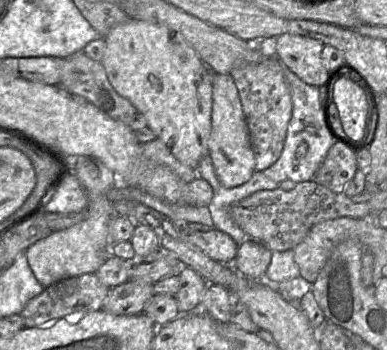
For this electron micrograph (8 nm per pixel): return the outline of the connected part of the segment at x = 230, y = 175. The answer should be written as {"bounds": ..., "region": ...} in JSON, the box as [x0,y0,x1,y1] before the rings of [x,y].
{"bounds":[208,74,256,188],"region":[[[212,74],[211,124],[212,128],[208,140],[208,156],[212,160],[219,182],[225,188],[243,185],[249,181],[256,171],[255,157],[239,93],[230,74]]]}

